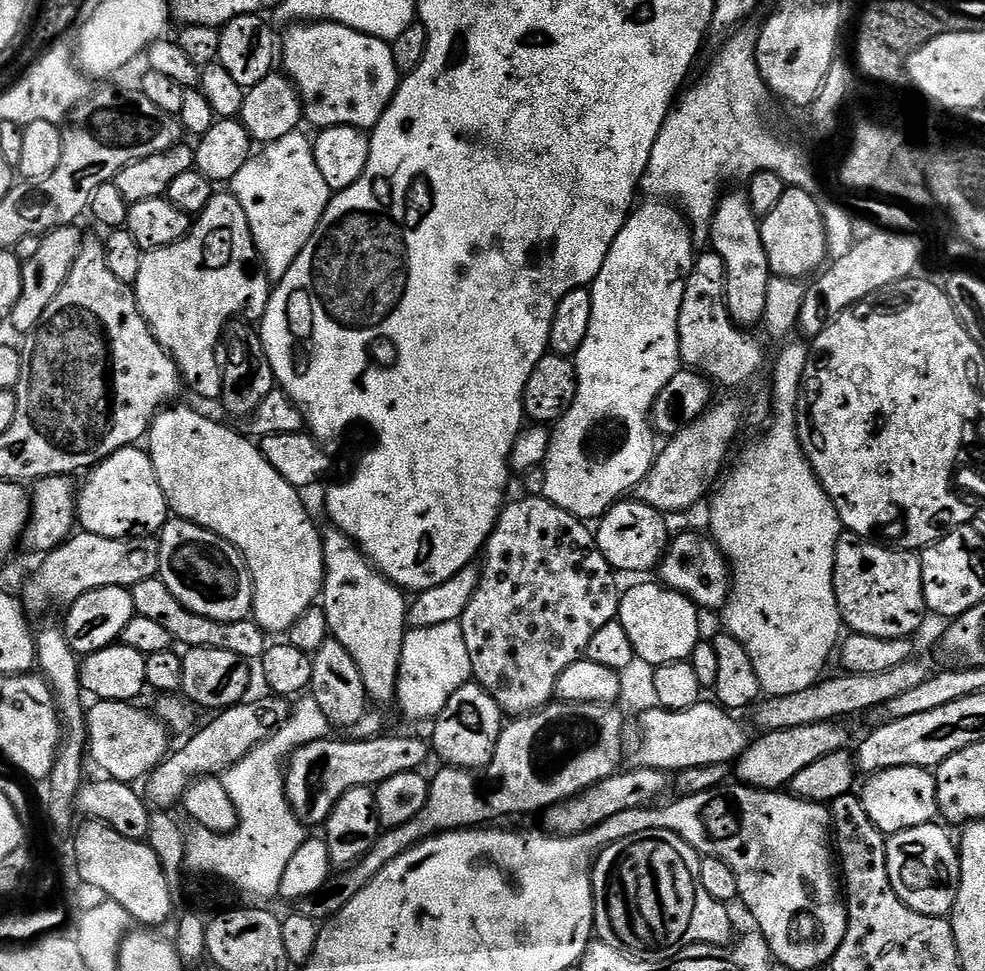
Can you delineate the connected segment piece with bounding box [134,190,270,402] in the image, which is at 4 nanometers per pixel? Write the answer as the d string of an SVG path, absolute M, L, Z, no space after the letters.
M224 190L224 192L217 191L210 198L200 215L191 221L188 233L183 236L178 242L174 242L170 246L162 246L161 248L154 248L144 252L142 258L142 266L138 270L138 278L134 285L136 294L136 306L140 309L144 320L148 324L148 329L154 334L154 338L163 346L168 352L168 357L176 364L177 370L180 372L180 378L185 389L188 388L196 396L201 396L204 400L219 401L220 398L220 362L218 359L218 349L220 346L220 338L224 335L224 327L233 318L259 318L264 314L264 308L268 304L268 297L270 295L270 277L264 271L263 264L260 263L260 257L256 254L256 247L252 241L250 234L250 226L246 222L246 213L242 210L242 205L238 202L238 198L232 196L231 191Z

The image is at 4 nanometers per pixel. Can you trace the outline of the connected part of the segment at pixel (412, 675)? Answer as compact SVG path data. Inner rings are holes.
M459 620L454 622L442 622L442 626L426 626L414 628L404 633L402 642L402 654L400 655L400 669L397 672L395 703L400 703L400 708L412 720L431 721L450 702L453 694L462 685L472 680L472 667L470 666L470 654L466 650L466 642L462 638L462 626Z

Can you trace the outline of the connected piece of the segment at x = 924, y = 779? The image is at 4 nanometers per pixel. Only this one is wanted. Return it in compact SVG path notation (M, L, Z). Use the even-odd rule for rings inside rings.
M898 766L894 770L873 772L867 777L864 789L858 792L870 822L885 834L910 830L914 826L931 824L937 819L936 778L929 769Z

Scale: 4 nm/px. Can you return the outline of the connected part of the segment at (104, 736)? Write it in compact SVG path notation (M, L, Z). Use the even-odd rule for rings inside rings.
M96 700L86 712L86 752L92 760L101 768L105 777L120 780L123 784L132 784L136 780L143 781L149 772L154 771L165 756L169 755L168 748L169 731L156 719L155 715L143 712L136 708L135 703L127 700Z

